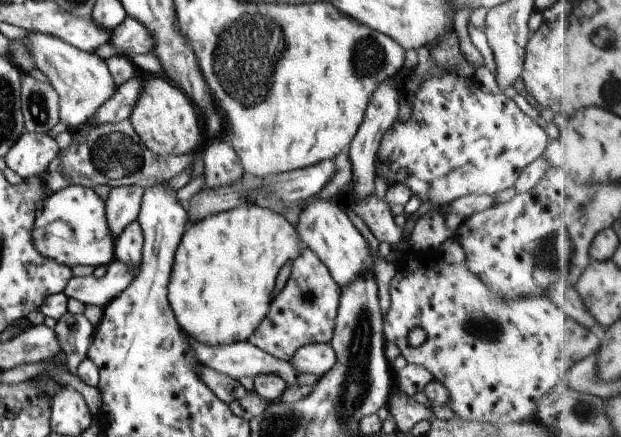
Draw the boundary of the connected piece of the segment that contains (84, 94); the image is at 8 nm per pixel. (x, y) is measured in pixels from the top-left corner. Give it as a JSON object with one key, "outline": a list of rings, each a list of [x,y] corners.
{"outline":[[[31,32],[27,39],[19,39],[17,43],[23,43],[23,47],[29,49],[31,57],[35,59],[35,67],[51,81],[59,95],[59,119],[69,129],[87,122],[95,115],[95,111],[99,111],[100,105],[115,95],[118,88],[115,79],[111,77],[106,60],[96,54],[81,51],[74,45],[45,33]]]}

